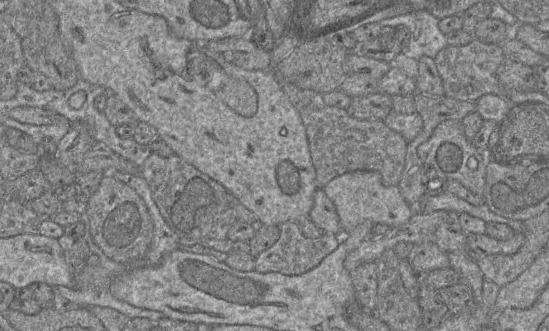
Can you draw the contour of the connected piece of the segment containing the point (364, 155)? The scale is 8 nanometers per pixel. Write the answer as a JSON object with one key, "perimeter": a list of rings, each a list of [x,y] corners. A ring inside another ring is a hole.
{"perimeter":[[[279,76],[279,84],[292,105],[299,111],[306,129],[312,163],[316,172],[317,189],[348,172],[378,171],[387,186],[398,185],[405,167],[407,142],[382,120],[359,120],[347,110],[328,106],[323,94],[302,89]]]}

